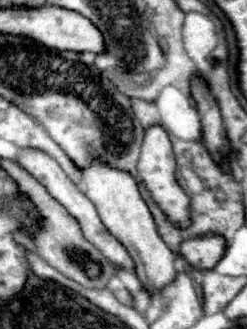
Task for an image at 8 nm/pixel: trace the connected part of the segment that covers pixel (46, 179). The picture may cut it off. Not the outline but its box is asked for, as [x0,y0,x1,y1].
[16,147,134,269]

